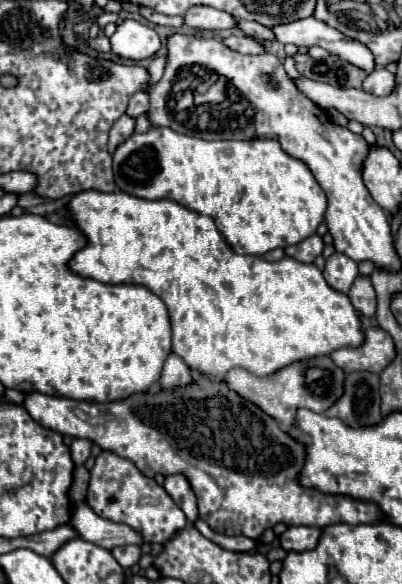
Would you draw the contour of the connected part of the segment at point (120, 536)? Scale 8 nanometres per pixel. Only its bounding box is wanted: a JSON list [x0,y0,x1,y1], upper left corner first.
[70,503,144,549]

